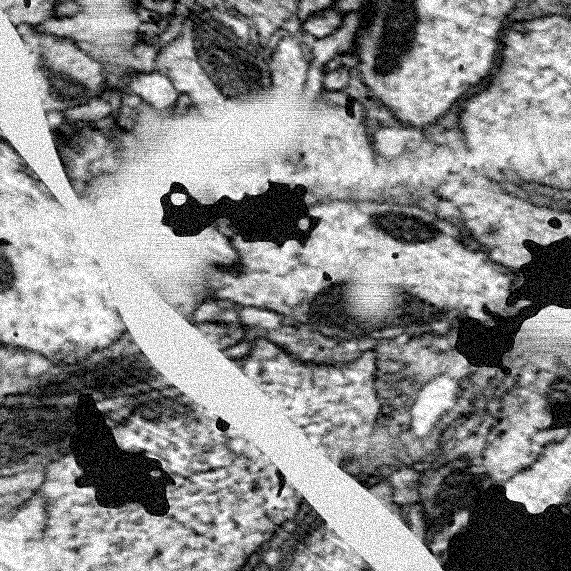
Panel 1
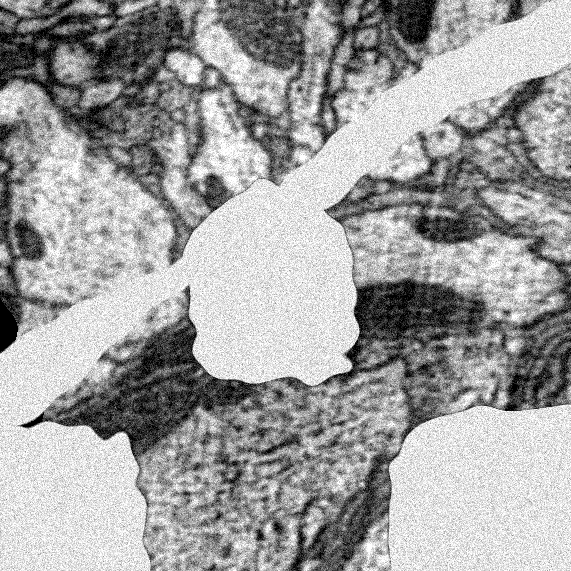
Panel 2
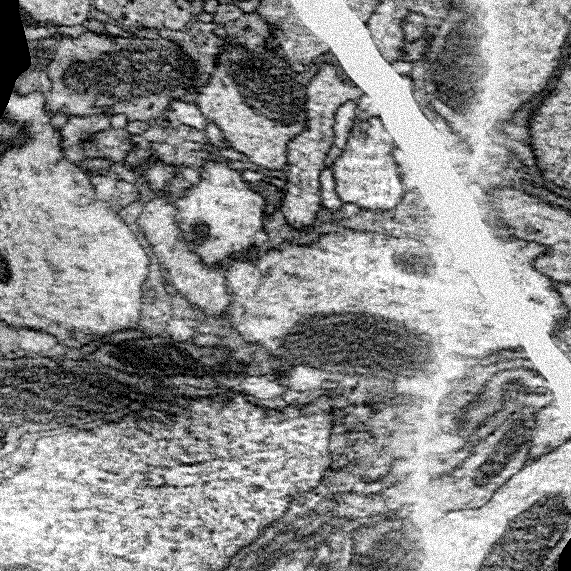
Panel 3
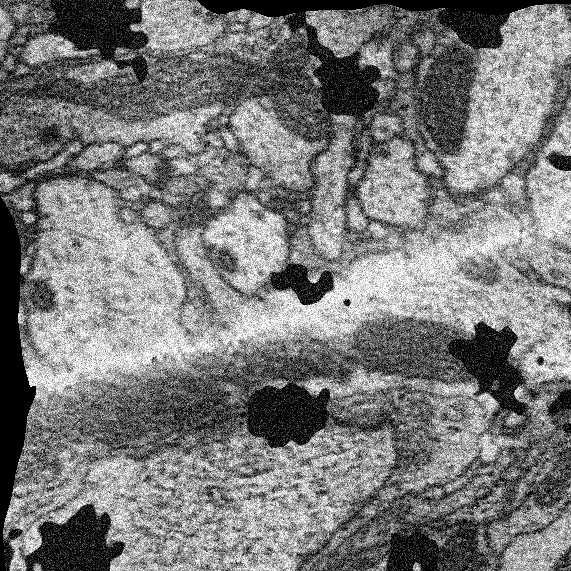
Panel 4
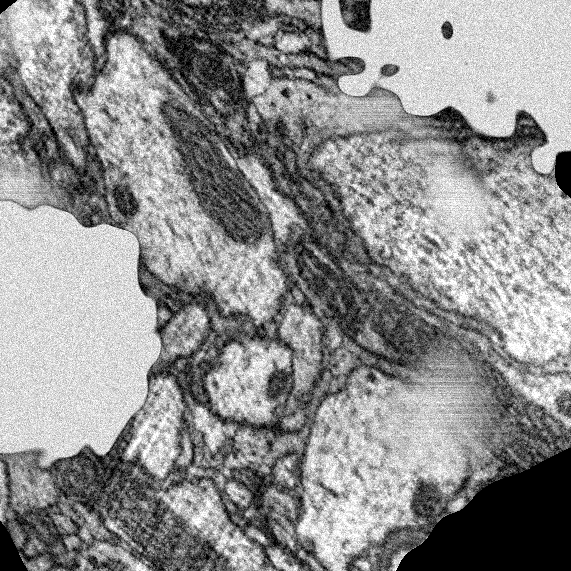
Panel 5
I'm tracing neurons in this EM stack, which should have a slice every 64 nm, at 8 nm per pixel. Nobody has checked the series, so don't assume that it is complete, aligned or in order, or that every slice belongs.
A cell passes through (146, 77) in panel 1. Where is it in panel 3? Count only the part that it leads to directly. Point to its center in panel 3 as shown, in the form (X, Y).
(188, 113)

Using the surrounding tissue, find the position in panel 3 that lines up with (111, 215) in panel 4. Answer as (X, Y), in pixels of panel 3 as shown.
(74, 199)

